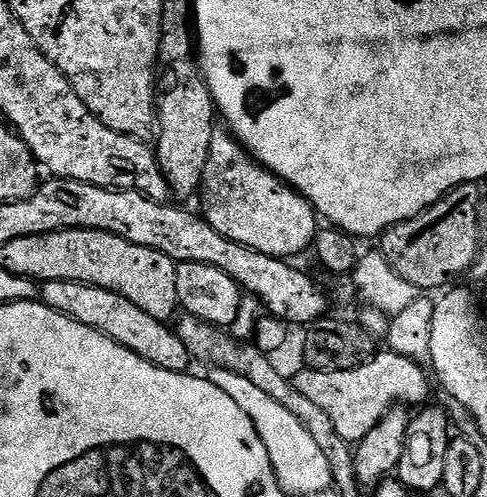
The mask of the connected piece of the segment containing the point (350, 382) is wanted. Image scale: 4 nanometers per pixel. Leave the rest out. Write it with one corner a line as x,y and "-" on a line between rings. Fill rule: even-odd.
377,352
366,364
349,370
300,368
294,374
294,381
298,392
330,416
338,436
349,444
361,442
366,432
377,426
394,406
407,404
412,408
423,407
429,401
428,393
433,386
427,369
406,356
391,352

